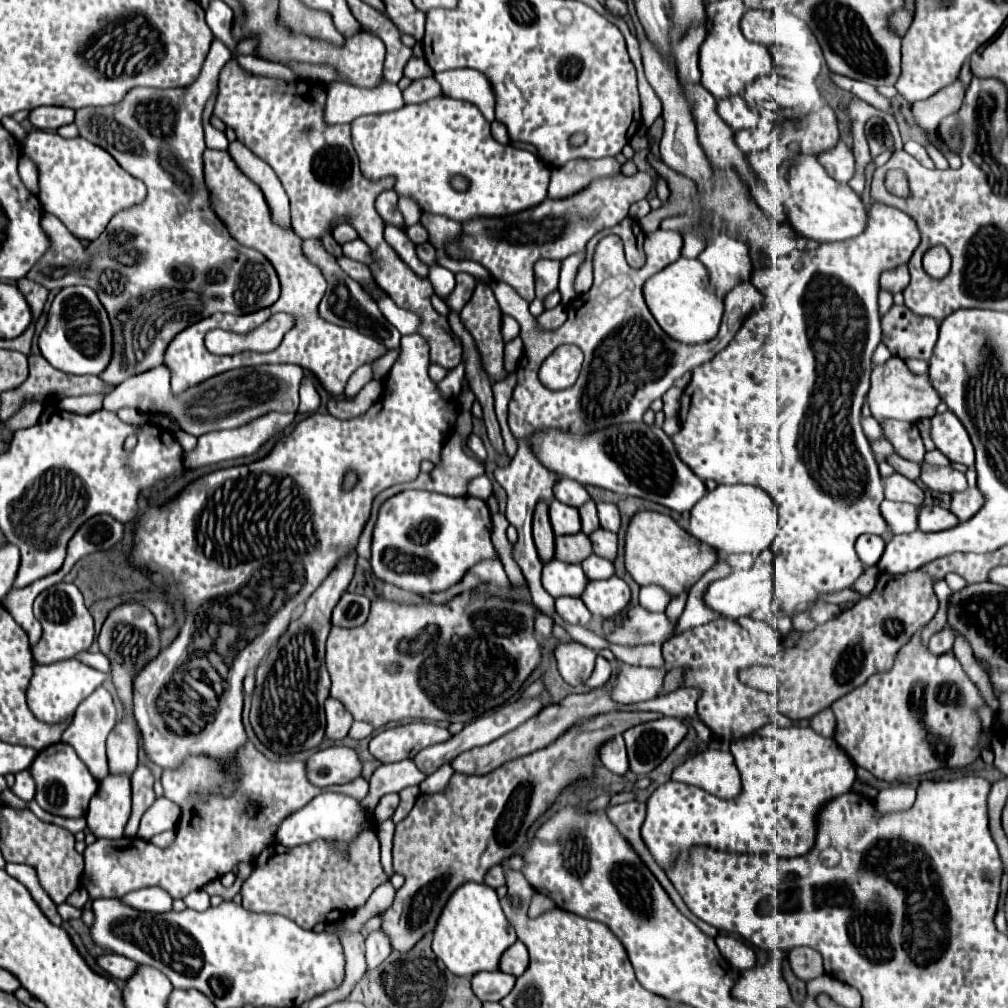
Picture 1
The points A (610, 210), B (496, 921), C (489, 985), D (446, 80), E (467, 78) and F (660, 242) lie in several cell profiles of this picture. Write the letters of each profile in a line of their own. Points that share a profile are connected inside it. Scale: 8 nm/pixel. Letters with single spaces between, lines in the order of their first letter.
A
B
C
D E
F

